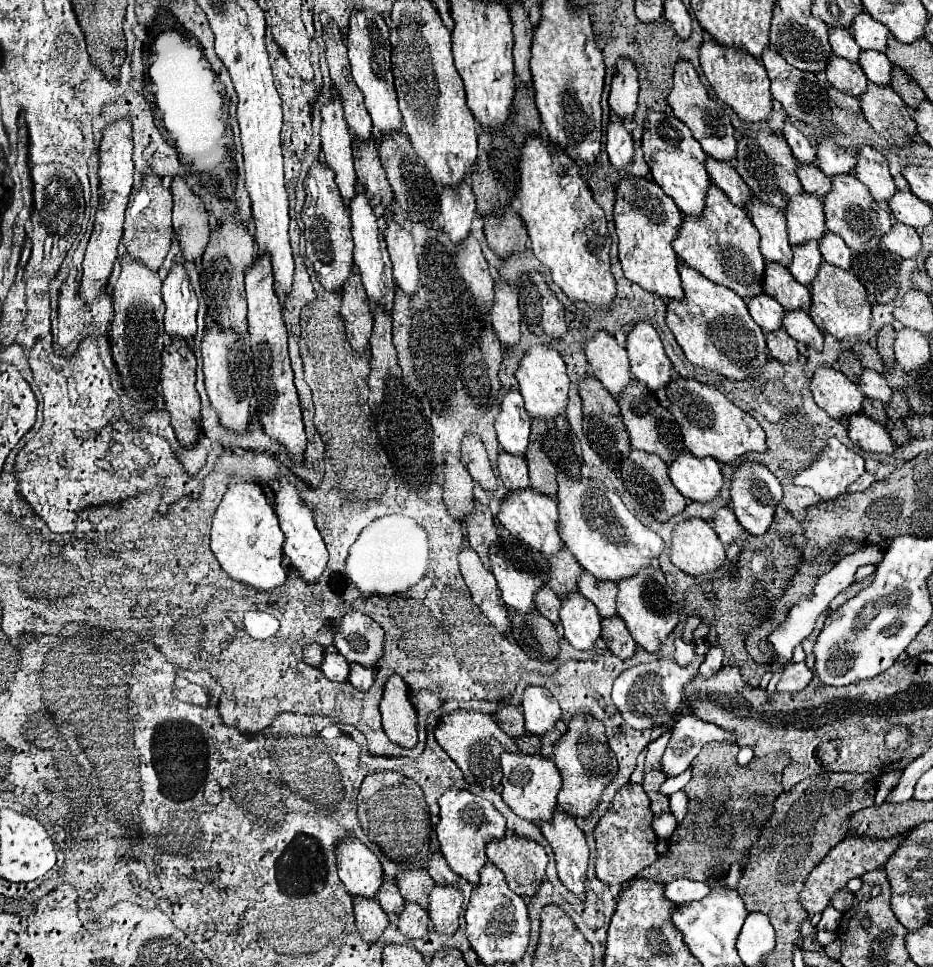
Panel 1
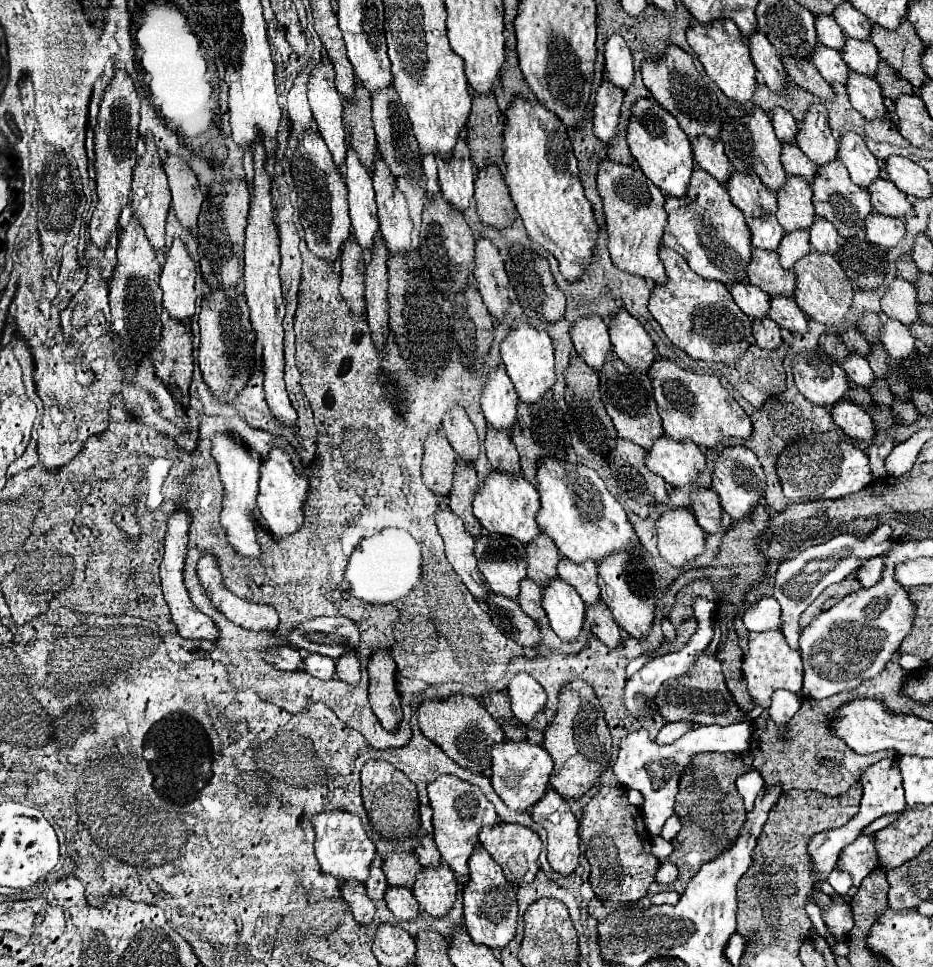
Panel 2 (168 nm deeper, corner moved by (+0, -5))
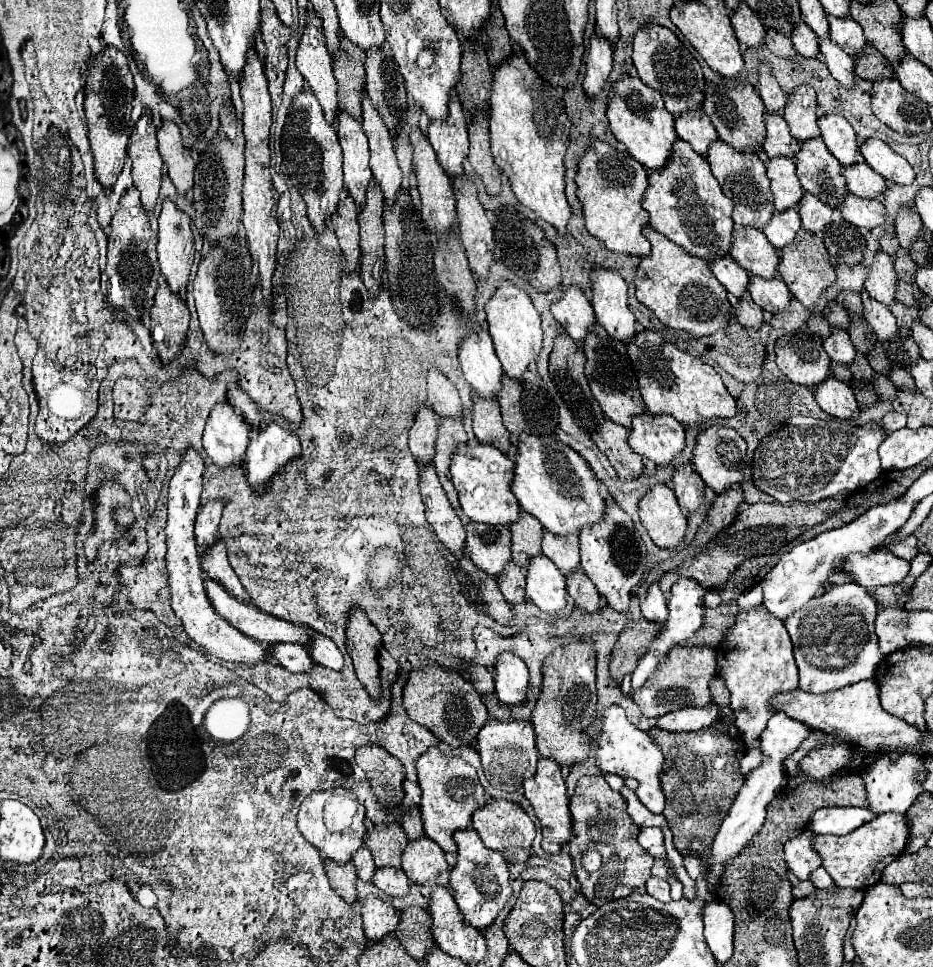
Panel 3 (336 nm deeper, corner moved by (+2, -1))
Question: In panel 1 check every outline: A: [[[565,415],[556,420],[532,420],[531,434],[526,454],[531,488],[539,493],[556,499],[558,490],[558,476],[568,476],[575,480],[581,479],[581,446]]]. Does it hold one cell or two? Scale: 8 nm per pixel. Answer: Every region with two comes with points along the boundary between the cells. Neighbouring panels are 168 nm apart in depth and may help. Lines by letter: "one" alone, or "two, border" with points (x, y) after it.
A: one

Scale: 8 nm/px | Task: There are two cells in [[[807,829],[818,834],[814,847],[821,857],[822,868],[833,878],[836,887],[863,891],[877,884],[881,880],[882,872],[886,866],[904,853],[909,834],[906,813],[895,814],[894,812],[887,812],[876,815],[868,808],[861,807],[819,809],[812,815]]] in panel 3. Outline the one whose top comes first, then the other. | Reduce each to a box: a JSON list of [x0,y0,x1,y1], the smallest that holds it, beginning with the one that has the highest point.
[[807,807,875,836],[814,812,908,891]]

